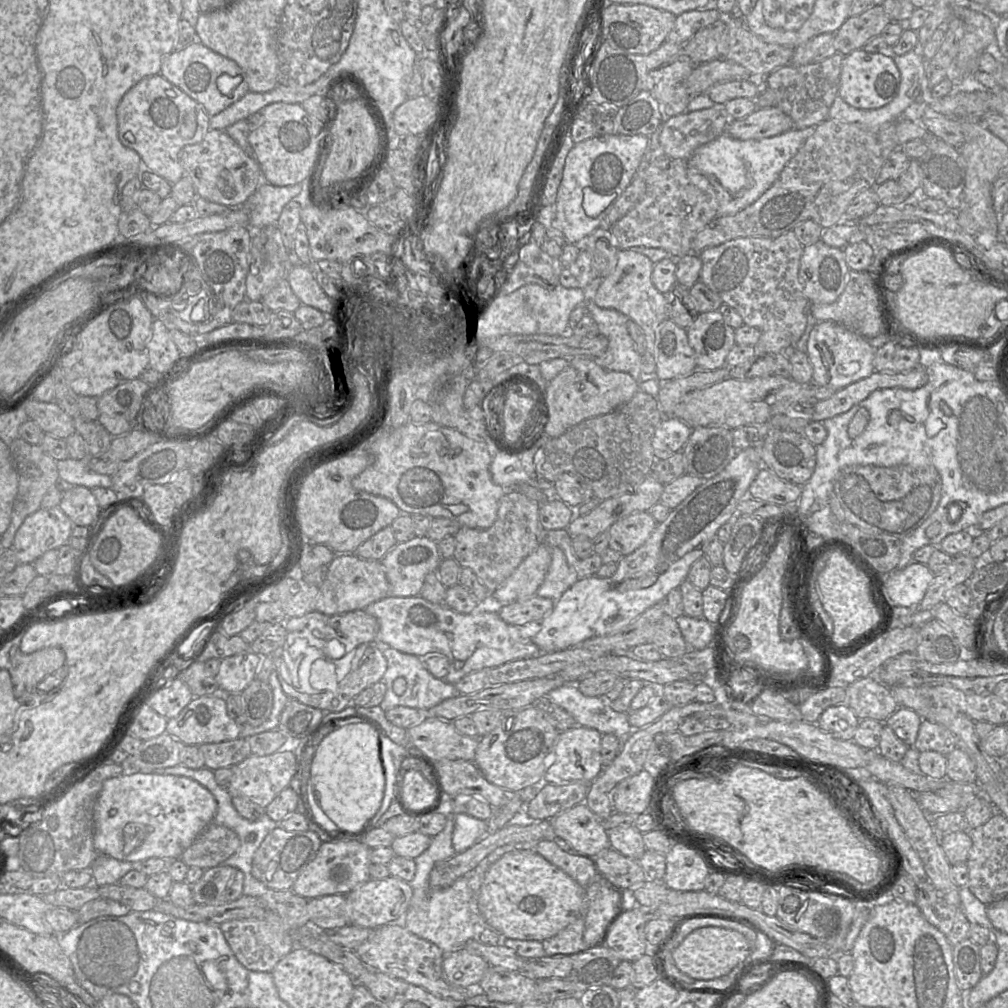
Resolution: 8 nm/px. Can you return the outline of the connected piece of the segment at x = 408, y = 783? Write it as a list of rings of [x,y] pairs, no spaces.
[[[410,770],[404,776],[402,798],[409,810],[416,811],[434,803],[435,789],[418,770]]]

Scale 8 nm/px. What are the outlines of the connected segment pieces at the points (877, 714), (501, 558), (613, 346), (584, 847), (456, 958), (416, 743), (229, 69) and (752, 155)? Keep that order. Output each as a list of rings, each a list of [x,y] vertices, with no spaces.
[[[876,676],[857,680],[846,685],[846,688],[846,704],[860,720],[869,718],[885,722],[898,709],[898,703],[890,688],[880,682]]]
[[[517,489],[506,490],[499,503],[497,518],[491,527],[461,527],[454,535],[456,549],[453,558],[461,567],[472,569],[490,594],[500,587],[539,545],[538,515],[541,504],[529,499]]]
[[[585,300],[585,306],[587,313],[598,325],[599,333],[608,339],[608,347],[605,353],[600,357],[593,358],[593,361],[603,369],[630,374],[639,383],[639,390],[657,399],[660,382],[654,376],[644,377],[642,374],[642,356],[637,353],[627,329],[627,322],[630,318],[617,310],[600,308],[593,300]]]
[[[585,802],[546,820],[551,821],[555,836],[565,840],[579,855],[595,857],[610,847],[603,821]]]
[[[465,947],[444,955],[442,969],[447,982],[454,986],[479,985],[490,965]]]
[[[433,715],[407,730],[409,745],[423,752],[432,760],[466,760],[474,762],[478,737],[458,732],[453,722]]]
[[[196,40],[183,50],[174,50],[162,62],[160,74],[203,105],[210,117],[242,98],[248,91],[245,72],[239,65]]]
[[[815,128],[790,129],[758,140],[738,140],[723,132],[715,140],[699,146],[687,160],[687,164],[704,175],[713,186],[718,202],[716,217],[735,215],[761,197],[814,133]]]

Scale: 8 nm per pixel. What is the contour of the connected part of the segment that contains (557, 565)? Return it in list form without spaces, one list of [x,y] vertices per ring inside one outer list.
[[[552,547],[551,557],[550,566],[536,595],[550,598],[555,602],[568,588],[575,584],[579,578],[575,569],[568,564],[561,548]]]

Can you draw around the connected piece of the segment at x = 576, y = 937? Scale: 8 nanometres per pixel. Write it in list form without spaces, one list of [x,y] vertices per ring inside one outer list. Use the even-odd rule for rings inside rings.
[[[579,917],[553,937],[542,941],[546,956],[572,955],[589,949],[583,940],[584,917]]]

